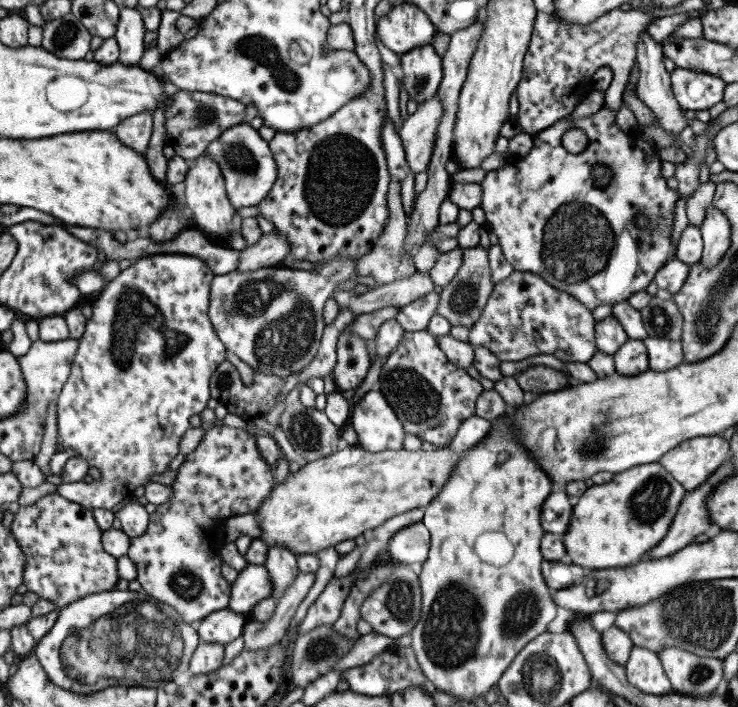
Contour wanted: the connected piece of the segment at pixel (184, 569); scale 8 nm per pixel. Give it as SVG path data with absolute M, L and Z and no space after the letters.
M224 425L205 431L176 474L170 485L171 498L148 514L143 534L129 538L126 555L135 564L134 579L148 596L175 608L184 624L195 625L229 603L230 584L220 572L217 525L229 517L256 511L274 481L269 464L257 451L255 436Z

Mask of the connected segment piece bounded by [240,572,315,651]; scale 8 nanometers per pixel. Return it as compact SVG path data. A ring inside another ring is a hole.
M298 572L293 582L285 588L280 600L276 601L274 613L263 623L255 623L250 619L241 630L243 638L242 650L265 650L278 644L287 632L297 605L303 600L315 580L315 572Z

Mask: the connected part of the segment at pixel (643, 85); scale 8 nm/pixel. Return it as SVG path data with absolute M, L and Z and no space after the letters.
M645 29L639 33L639 41L635 43L637 50L635 60L637 62L639 73L635 84L635 98L641 100L653 113L658 126L661 126L665 132L679 134L683 127L687 126L687 118L683 116L683 110L679 108L670 88L670 76L665 67L663 67L662 46L660 43L651 39Z

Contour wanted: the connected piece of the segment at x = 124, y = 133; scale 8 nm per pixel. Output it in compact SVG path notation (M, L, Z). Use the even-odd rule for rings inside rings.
M139 114L133 118L127 118L123 122L119 122L119 126L115 126L115 136L119 142L123 142L122 146L135 150L136 154L145 155L147 142L149 142L149 134L151 134L151 116L147 114Z

